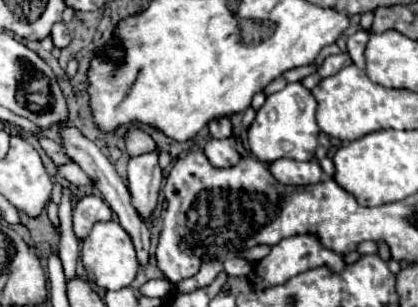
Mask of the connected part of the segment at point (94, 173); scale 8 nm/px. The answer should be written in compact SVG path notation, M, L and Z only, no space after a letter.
M67 122L61 124L61 136L63 136L63 146L65 146L65 152L83 168L83 172L91 178L93 186L103 194L103 198L107 200L107 204L111 206L111 210L119 216L119 224L125 228L125 232L131 236L133 240L133 246L135 246L135 252L137 252L137 260L141 266L147 266L149 262L149 230L145 226L145 222L139 218L139 214L135 214L135 208L131 206L131 196L129 196L129 190L125 186L125 182L121 180L121 176L117 174L113 162L97 148L97 144L93 144L91 140L87 140L77 128L71 128Z

